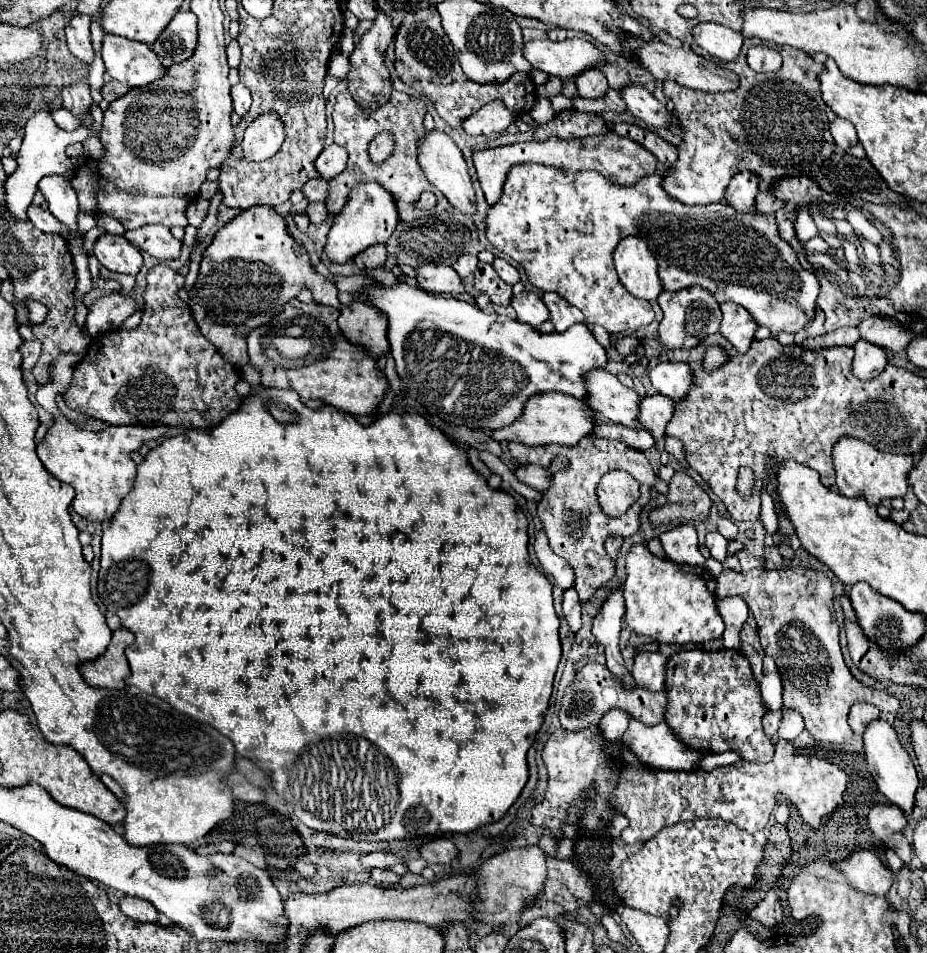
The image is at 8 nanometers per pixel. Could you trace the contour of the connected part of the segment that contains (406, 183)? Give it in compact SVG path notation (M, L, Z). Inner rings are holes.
M342 90L336 96L336 104L334 104L334 142L344 146L348 150L348 166L344 168L344 172L340 172L336 178L332 178L328 182L328 196L326 196L326 210L330 216L336 216L336 212L342 208L342 204L346 204L346 196L350 194L350 190L360 184L360 182L370 182L376 180L380 182L384 188L388 188L398 204L398 212L402 220L408 218L418 218L418 216L428 216L434 210L448 210L450 202L440 194L434 192L434 186L428 184L426 176L422 176L422 170L418 168L418 136L422 136L424 132L424 114L426 114L426 104L422 100L418 100L416 96L410 96L406 92L392 92L390 104L384 104L382 108L378 108L378 112L362 112L358 108L358 104L354 104L354 98L350 96L348 90ZM380 132L390 132L394 136L394 152L388 160L384 160L382 164L374 164L370 160L368 154L368 146L374 140L376 134ZM422 192L434 192L436 194L436 206L432 210L420 210L416 208L416 202L420 198Z

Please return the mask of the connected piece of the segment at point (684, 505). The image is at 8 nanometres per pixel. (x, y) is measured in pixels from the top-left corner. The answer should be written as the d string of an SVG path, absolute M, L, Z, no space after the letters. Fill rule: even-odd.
M676 472L668 486L670 488L666 494L666 504L650 512L652 524L660 526L674 520L690 522L708 518L712 500L686 472Z

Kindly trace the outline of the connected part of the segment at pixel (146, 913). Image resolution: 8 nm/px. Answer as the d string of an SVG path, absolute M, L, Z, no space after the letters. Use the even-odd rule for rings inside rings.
M124 896L124 898L120 898L118 906L132 920L138 920L138 922L156 922L158 920L158 910L148 900Z

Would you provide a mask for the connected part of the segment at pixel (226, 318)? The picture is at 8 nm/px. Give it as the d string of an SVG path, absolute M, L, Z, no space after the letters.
M254 206L254 208L242 210L234 220L230 220L222 230L216 232L212 244L202 254L200 272L198 272L196 284L188 290L190 300L186 304L192 312L196 326L202 332L202 336L216 346L218 354L226 362L230 362L236 368L242 368L248 364L246 332L254 330L256 324L274 320L274 316L278 314L278 308L282 308L282 304L286 304L286 300L296 298L296 294L302 290L302 286L310 288L316 302L340 308L336 286L330 280L326 280L322 274L316 274L310 268L308 254L296 240L292 240L288 236L282 216L276 214L270 206Z

